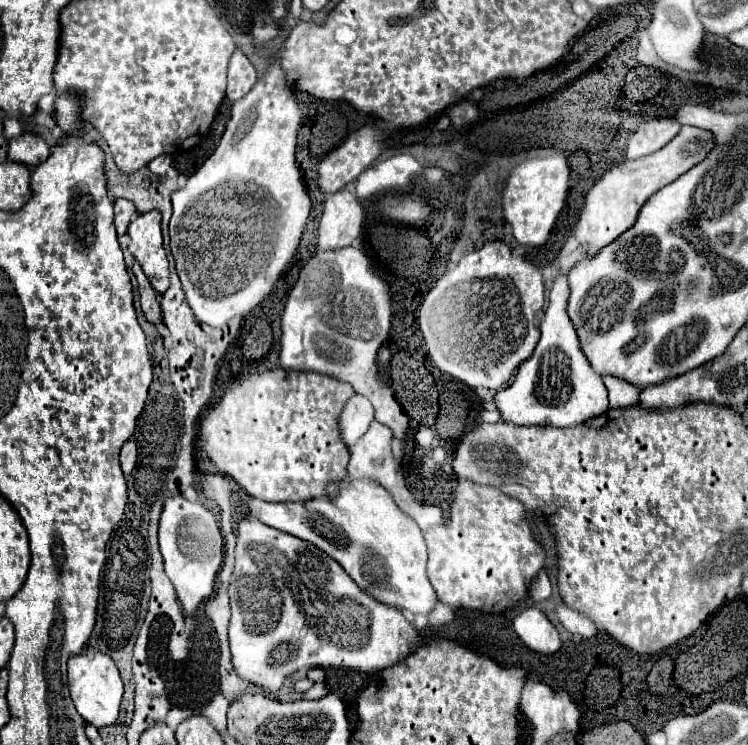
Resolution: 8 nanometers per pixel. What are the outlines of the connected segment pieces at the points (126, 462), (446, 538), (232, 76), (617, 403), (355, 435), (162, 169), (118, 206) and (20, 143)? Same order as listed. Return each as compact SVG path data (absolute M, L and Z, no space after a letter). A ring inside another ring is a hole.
M126 441L126 443L124 443L124 447L122 447L122 453L120 453L122 473L126 473L126 475L128 475L128 473L134 469L134 465L136 465L136 455L138 455L138 451L136 451L134 441Z
M454 481L454 499L452 499L452 507L450 507L448 525L436 525L436 527L428 529L424 533L424 537L426 537L426 543L428 543L428 579L430 579L436 595L438 595L438 601L450 603L450 607L456 607L456 609L458 607L462 607L462 609L480 609L480 611L486 611L486 613L504 613L504 611L512 609L512 605L526 599L528 587L530 587L534 575L542 569L542 563L544 563L544 549L532 537L532 531L530 531L530 527L524 519L522 503L512 499L512 497L506 497L502 491L496 491L494 487L474 485L474 483L468 483L468 481Z
M236 49L228 63L228 89L226 89L228 101L244 97L254 87L256 79L258 79L256 69L248 61L248 57L240 49Z
M602 375L602 381L608 389L608 397L610 397L610 407L618 409L618 407L630 407L638 403L640 397L640 387L624 381L624 379L616 379L612 375Z
M354 395L352 399L348 399L348 403L340 413L340 419L338 419L340 437L350 447L366 433L372 421L374 421L374 409L370 401L362 395Z
M158 155L156 159L152 159L152 161L148 163L148 167L150 167L152 173L164 177L166 171L168 171L168 167L170 167L170 163L172 163L172 157L170 157L170 155Z
M116 199L114 201L114 225L116 225L116 231L118 235L124 235L130 221L136 217L136 207L132 201L128 199Z
M24 133L8 143L8 159L26 167L38 167L48 159L48 155L50 147L46 145L46 141L32 133Z

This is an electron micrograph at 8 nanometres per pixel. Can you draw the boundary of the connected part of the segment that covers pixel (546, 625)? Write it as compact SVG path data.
M536 607L522 611L512 621L512 627L518 637L536 653L552 653L560 649L560 635L556 627Z

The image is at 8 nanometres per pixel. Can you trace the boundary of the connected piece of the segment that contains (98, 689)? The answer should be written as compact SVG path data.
M86 649L84 653L70 657L68 685L70 685L72 703L88 725L94 725L96 729L100 729L100 727L110 727L118 721L118 711L122 701L122 679L116 663L106 653Z

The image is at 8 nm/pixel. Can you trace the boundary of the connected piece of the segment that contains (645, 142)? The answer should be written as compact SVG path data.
M654 119L642 123L638 131L630 137L626 147L626 159L638 159L662 149L668 141L672 141L680 131L680 123L676 119Z

